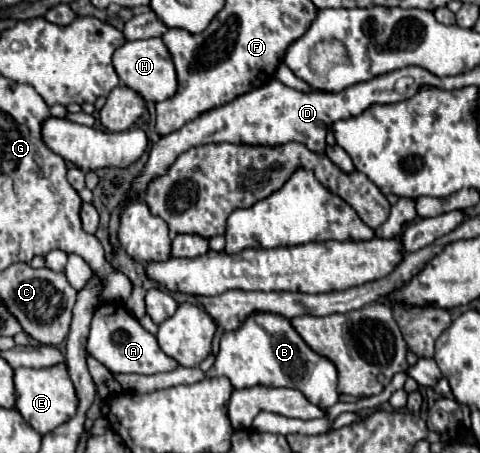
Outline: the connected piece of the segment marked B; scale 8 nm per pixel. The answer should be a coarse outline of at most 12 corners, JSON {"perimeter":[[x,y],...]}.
{"perimeter":[[256,312],[222,336],[206,378],[338,402],[334,364],[290,320]]}

